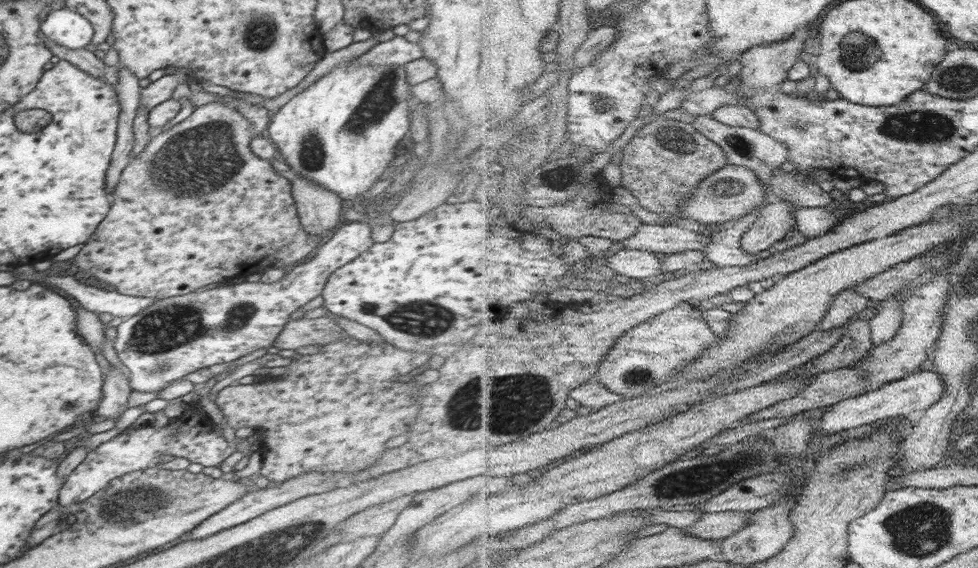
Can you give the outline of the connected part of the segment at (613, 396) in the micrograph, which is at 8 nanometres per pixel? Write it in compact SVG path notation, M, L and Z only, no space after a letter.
M597 378L588 380L580 388L570 392L570 398L578 401L581 406L586 406L591 411L599 411L608 405L620 403L625 400L625 396L610 390L604 383Z

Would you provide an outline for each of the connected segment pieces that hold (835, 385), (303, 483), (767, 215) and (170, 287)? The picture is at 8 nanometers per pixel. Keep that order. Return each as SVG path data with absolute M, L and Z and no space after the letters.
M946 272L934 275L922 286L913 288L901 302L904 309L904 322L898 336L892 341L880 346L875 345L871 355L866 360L861 360L858 366L847 366L841 370L830 370L818 374L815 380L809 384L805 392L801 392L796 398L779 402L766 410L761 410L750 416L748 421L781 419L794 417L802 412L813 411L832 407L843 400L856 398L860 395L878 390L888 383L902 380L911 374L919 372L924 360L931 357L931 351L936 346L942 323L945 319L945 310L951 282Z
M310 471L294 476L280 483L271 483L265 488L260 488L257 491L249 492L248 494L242 495L237 499L236 502L229 504L223 510L220 510L217 514L211 515L207 520L204 520L201 524L198 524L186 536L190 538L190 541L204 539L214 534L218 534L227 530L228 528L233 528L234 526L248 522L248 520L253 520L254 518L260 517L266 512L275 510L284 504L289 502L310 496L317 495L323 492L328 492L329 490L335 489L340 486L347 479L345 471Z
M774 200L766 205L743 238L743 247L752 254L764 252L784 240L799 226L793 202Z
M223 99L212 100L212 103L195 108L195 111L182 120L181 123L164 130L157 137L150 139L144 150L136 157L132 158L127 168L124 168L119 183L116 184L114 196L106 215L100 222L100 226L90 235L90 240L84 243L84 247L71 260L78 266L79 276L88 278L94 276L110 286L114 286L120 294L136 295L146 297L148 300L162 300L174 296L188 294L218 282L228 283L231 278L249 275L250 273L263 272L270 268L280 268L289 264L298 265L311 256L314 251L325 240L322 236L308 234L300 222L297 206L291 193L291 183L289 174L276 172L269 159L261 159L252 152L249 143L256 136L253 132L251 122L242 116L239 109L233 104L225 103Z

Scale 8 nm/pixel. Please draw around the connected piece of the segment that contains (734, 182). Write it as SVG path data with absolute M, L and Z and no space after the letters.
M729 163L716 174L708 177L698 190L693 192L691 198L685 202L685 206L681 208L680 216L697 220L706 226L712 222L724 222L729 225L743 216L752 214L765 200L769 200L769 195L771 192L752 168Z

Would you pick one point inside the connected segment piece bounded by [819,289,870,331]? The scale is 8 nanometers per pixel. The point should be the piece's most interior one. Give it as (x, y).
(849, 303)

